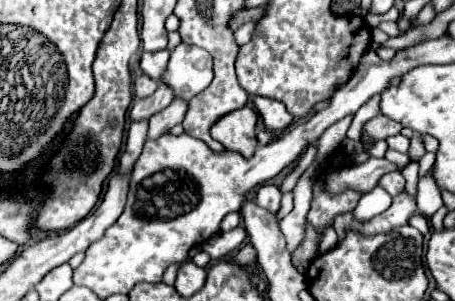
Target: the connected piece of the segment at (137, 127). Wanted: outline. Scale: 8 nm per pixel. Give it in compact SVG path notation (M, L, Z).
M135 121L131 123L129 131L127 131L127 145L125 145L125 155L121 155L121 163L119 163L119 173L121 175L129 175L137 157L143 151L143 143L147 139L147 121Z

